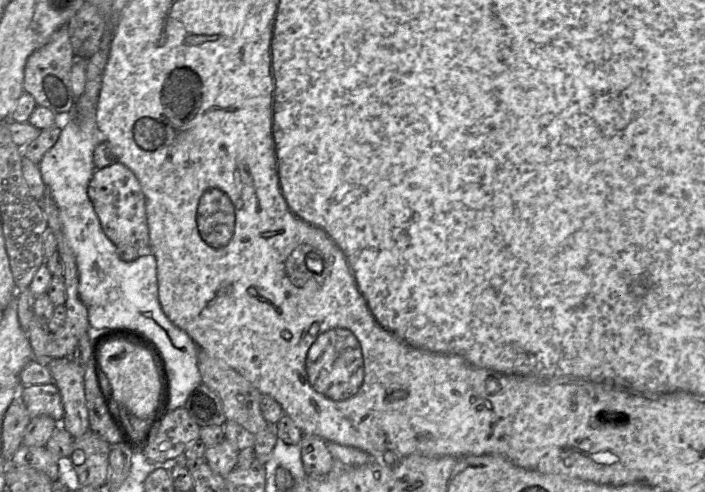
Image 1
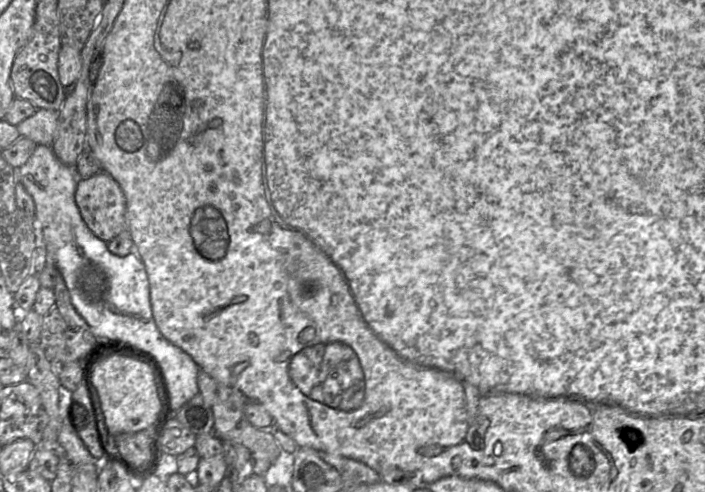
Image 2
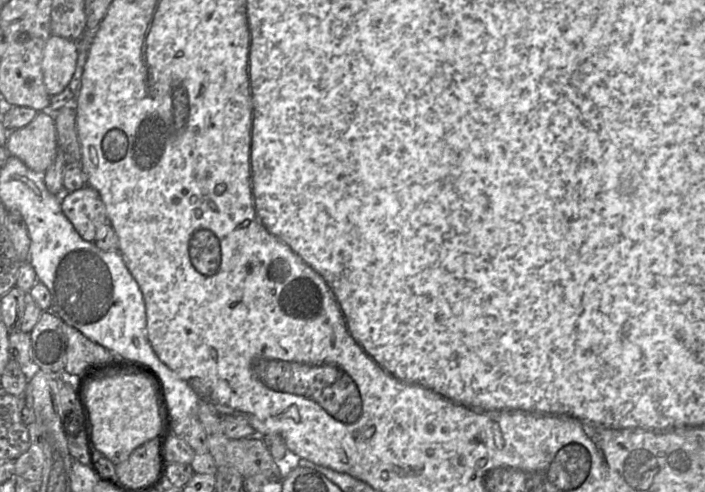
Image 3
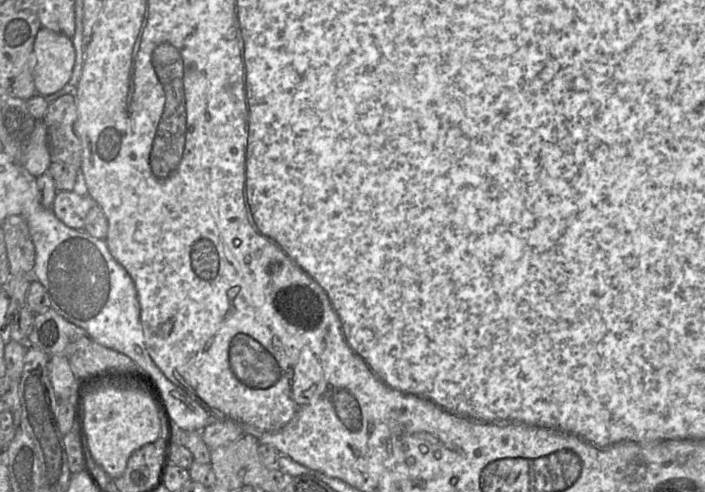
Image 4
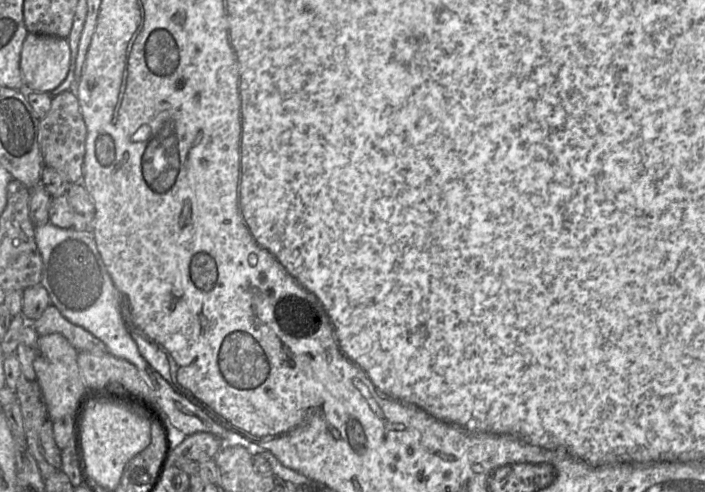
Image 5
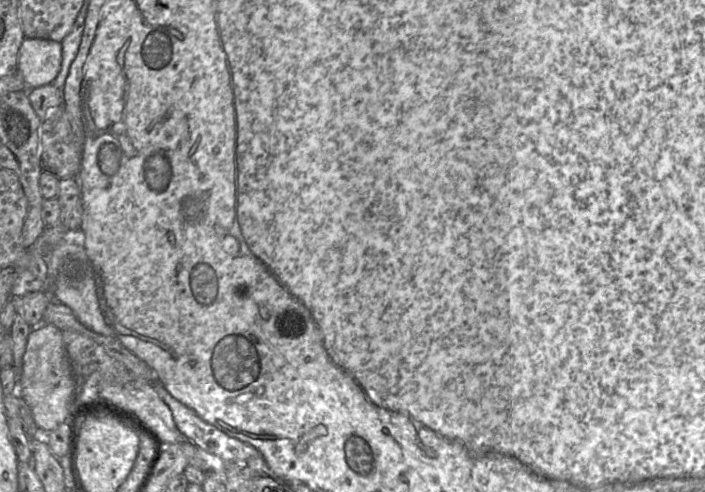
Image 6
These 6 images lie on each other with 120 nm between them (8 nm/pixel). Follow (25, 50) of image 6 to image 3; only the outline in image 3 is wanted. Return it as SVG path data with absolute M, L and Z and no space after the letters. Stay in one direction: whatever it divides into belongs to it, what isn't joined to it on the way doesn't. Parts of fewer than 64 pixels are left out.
M50 36L43 52L42 72L51 97L60 94L68 86L76 70L77 58L77 42Z

